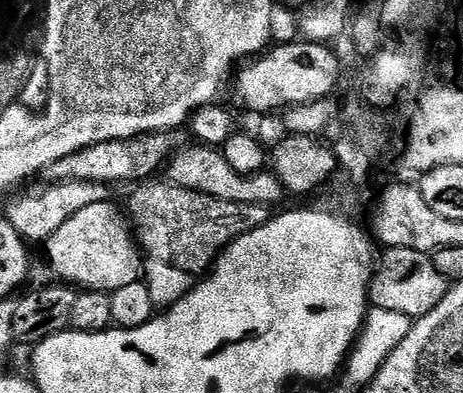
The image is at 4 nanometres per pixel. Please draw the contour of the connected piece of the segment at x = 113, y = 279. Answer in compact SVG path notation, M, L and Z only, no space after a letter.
M107 202L80 210L80 214L68 218L68 222L60 226L60 230L53 238L45 241L44 248L46 248L47 258L50 259L50 268L62 279L59 281L70 286L77 286L82 290L112 293L120 290L120 286L128 286L136 282L143 275L144 256L132 231L132 225L129 219L123 213L121 216L112 205L113 203Z

